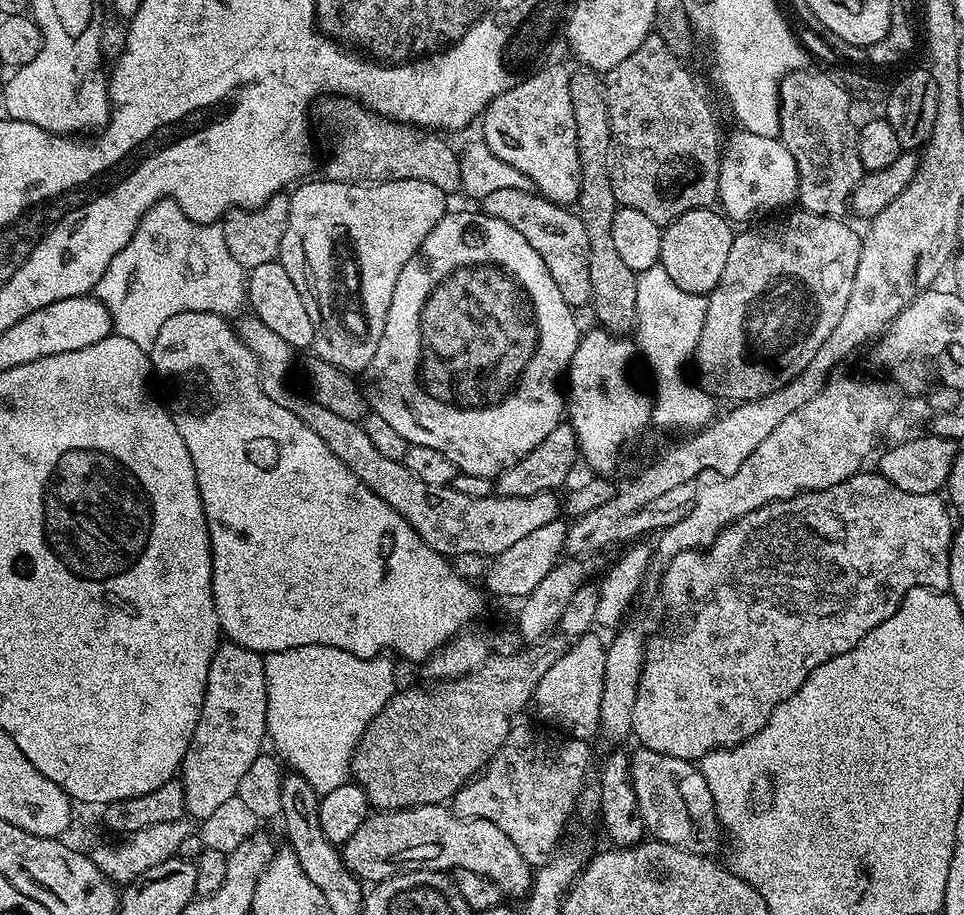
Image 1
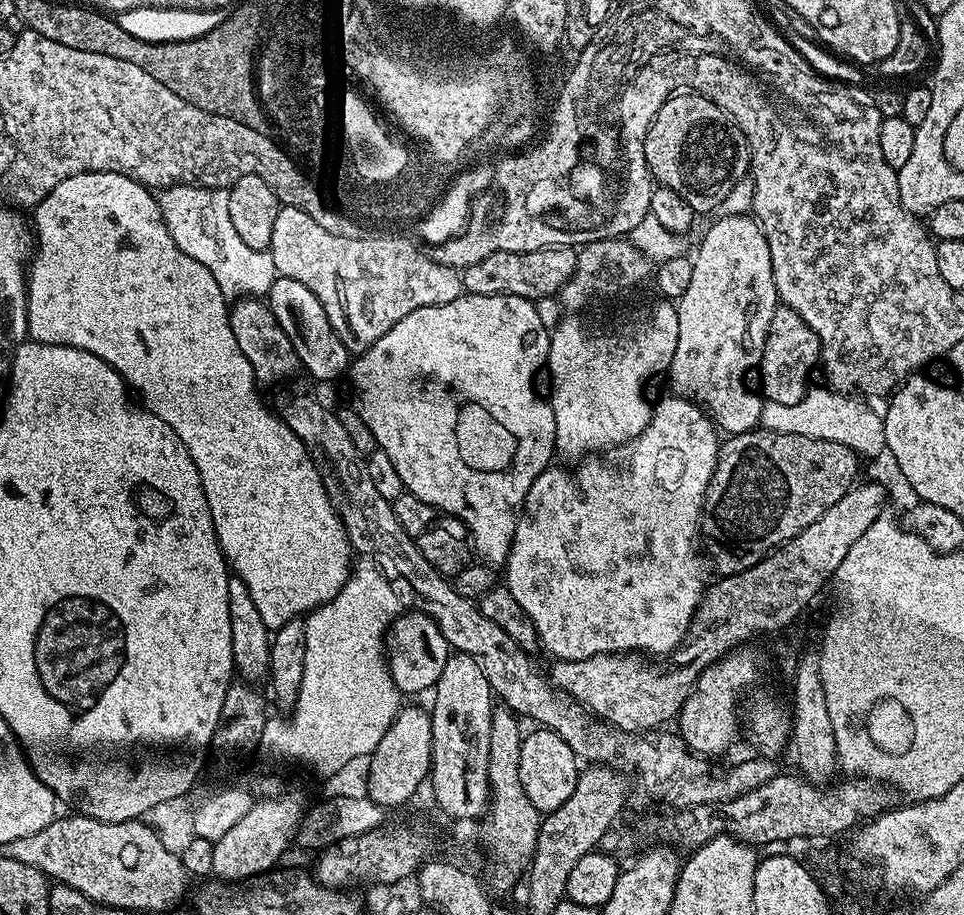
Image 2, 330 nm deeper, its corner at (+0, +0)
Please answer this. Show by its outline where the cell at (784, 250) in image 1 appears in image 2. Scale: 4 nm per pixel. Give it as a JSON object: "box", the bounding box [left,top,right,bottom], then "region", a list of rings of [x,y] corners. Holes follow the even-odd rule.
{"box":[758,307,820,406],"region":[[[777,307],[774,318],[770,318],[770,330],[758,369],[758,375],[764,379],[763,399],[794,406],[794,402],[804,399],[804,375],[819,364],[820,340],[814,334],[814,330],[810,330],[810,326],[806,326],[806,322],[802,322],[802,318],[794,314],[794,310]]]}

